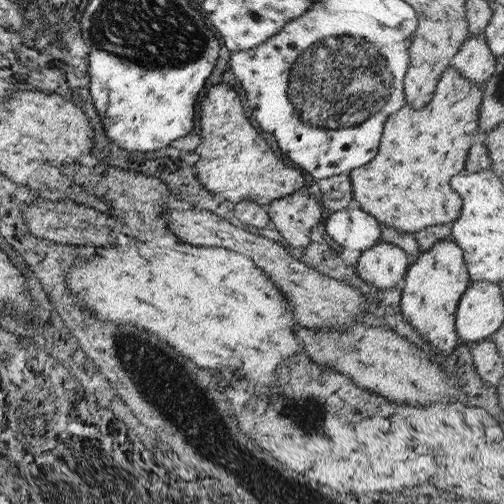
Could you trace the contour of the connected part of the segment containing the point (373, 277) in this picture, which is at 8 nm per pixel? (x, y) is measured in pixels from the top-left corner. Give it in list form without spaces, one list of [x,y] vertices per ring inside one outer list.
[[[377,241],[363,249],[356,261],[356,274],[379,290],[394,287],[406,272],[409,256],[397,245]]]

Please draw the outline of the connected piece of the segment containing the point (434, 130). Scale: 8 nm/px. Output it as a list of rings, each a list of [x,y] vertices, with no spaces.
[[[448,67],[441,74],[431,100],[423,108],[413,110],[409,106],[403,106],[399,112],[391,114],[383,125],[376,155],[367,164],[348,173],[352,204],[373,216],[380,226],[385,225],[404,233],[413,234],[433,224],[453,222],[459,216],[462,200],[449,188],[449,178],[459,170],[463,171],[463,162],[470,146],[480,139],[477,112],[484,88],[482,84],[461,78],[455,68]]]

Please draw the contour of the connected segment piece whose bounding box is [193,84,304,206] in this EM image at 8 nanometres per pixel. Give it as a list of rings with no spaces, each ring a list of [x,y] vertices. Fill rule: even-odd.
[[[215,84],[199,102],[199,128],[203,140],[193,156],[193,176],[197,178],[199,187],[203,187],[217,198],[217,205],[235,205],[239,201],[251,201],[258,205],[267,206],[272,200],[287,196],[303,186],[301,170],[291,168],[283,160],[275,156],[269,144],[261,138],[261,134],[251,126],[247,116],[243,114],[241,96],[227,84]]]

